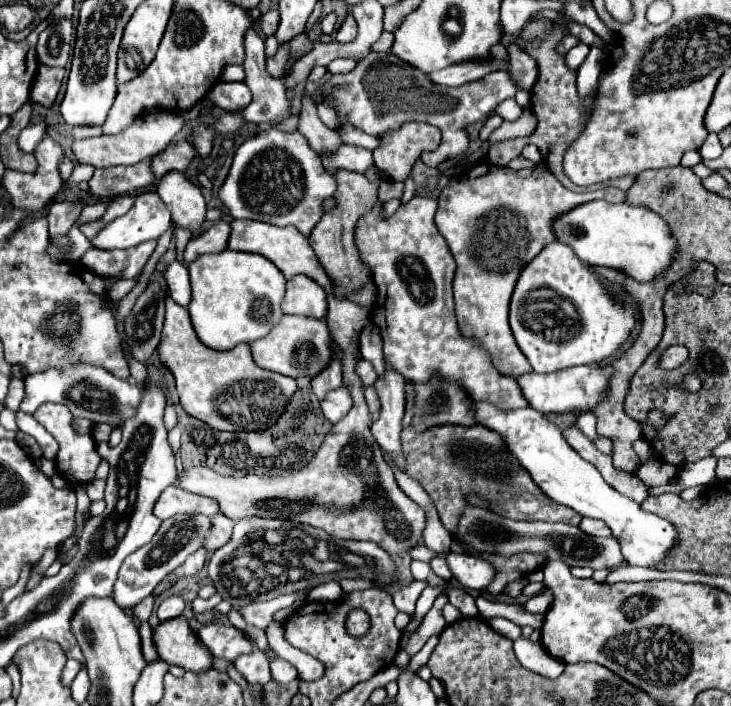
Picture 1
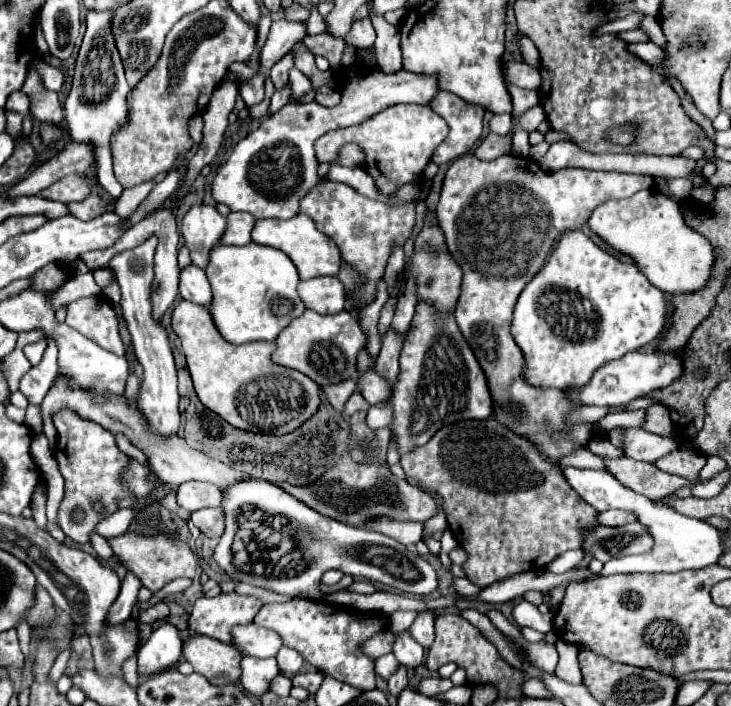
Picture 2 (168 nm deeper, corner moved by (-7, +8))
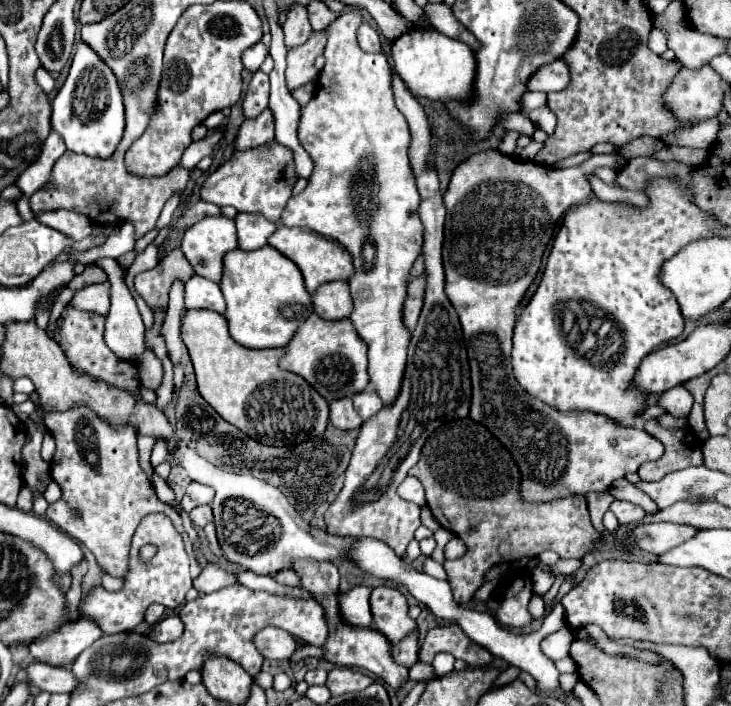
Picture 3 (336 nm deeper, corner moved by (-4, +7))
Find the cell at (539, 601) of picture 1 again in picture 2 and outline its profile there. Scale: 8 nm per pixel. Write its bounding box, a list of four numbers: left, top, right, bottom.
[513,601,554,633]

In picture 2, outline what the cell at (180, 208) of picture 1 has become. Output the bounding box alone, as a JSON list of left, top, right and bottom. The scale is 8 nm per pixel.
[181,205,227,267]

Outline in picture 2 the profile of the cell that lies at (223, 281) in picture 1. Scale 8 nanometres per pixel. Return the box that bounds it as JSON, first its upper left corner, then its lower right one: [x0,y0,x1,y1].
[205,241,305,345]

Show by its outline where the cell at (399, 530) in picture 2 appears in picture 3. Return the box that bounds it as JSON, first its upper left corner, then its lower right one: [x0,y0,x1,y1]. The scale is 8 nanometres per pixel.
[324,76,470,556]

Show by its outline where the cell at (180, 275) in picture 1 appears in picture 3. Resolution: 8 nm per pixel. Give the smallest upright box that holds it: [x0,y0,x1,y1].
[186,276,226,314]

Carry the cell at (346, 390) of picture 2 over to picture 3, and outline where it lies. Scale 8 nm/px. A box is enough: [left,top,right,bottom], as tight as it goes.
[330,398,362,430]

